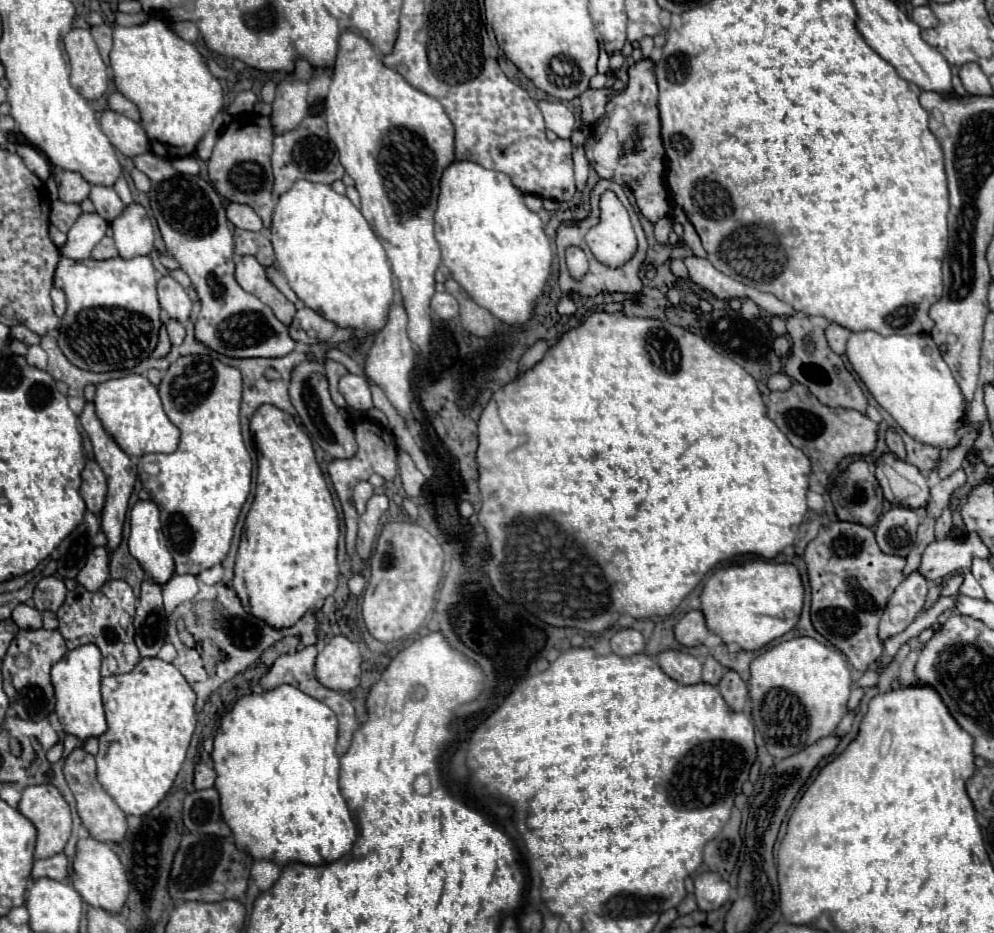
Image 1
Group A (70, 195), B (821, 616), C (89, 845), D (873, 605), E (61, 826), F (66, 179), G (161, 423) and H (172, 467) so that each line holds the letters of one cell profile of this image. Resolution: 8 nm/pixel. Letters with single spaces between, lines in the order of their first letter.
A F
B D
C
E
G
H

